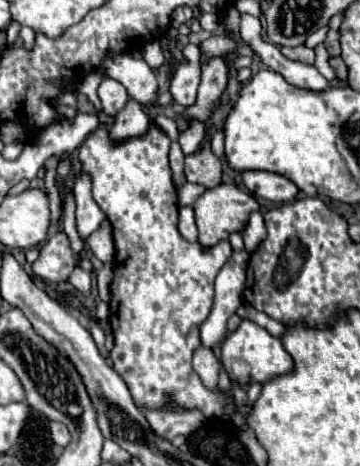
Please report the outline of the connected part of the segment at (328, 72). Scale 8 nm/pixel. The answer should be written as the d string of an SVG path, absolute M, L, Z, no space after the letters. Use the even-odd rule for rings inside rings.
M318 45L316 49L316 69L328 79L328 81L334 81L336 79L336 73L334 73L334 69L328 65L328 53L326 53L326 49L324 49L324 45Z

